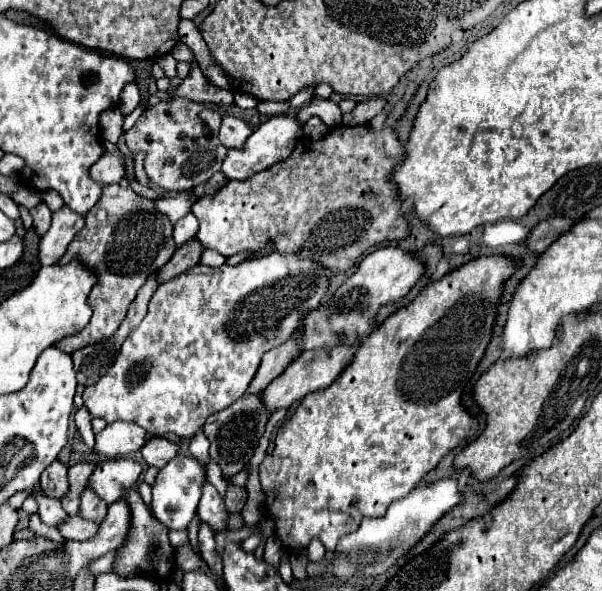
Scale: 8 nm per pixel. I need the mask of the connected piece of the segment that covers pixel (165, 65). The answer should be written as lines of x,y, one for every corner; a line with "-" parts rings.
165,54
165,56
159,58
157,62
159,62
159,66
163,68
165,76
169,76
169,78
175,78
175,76
177,76
177,60
175,60
171,54

